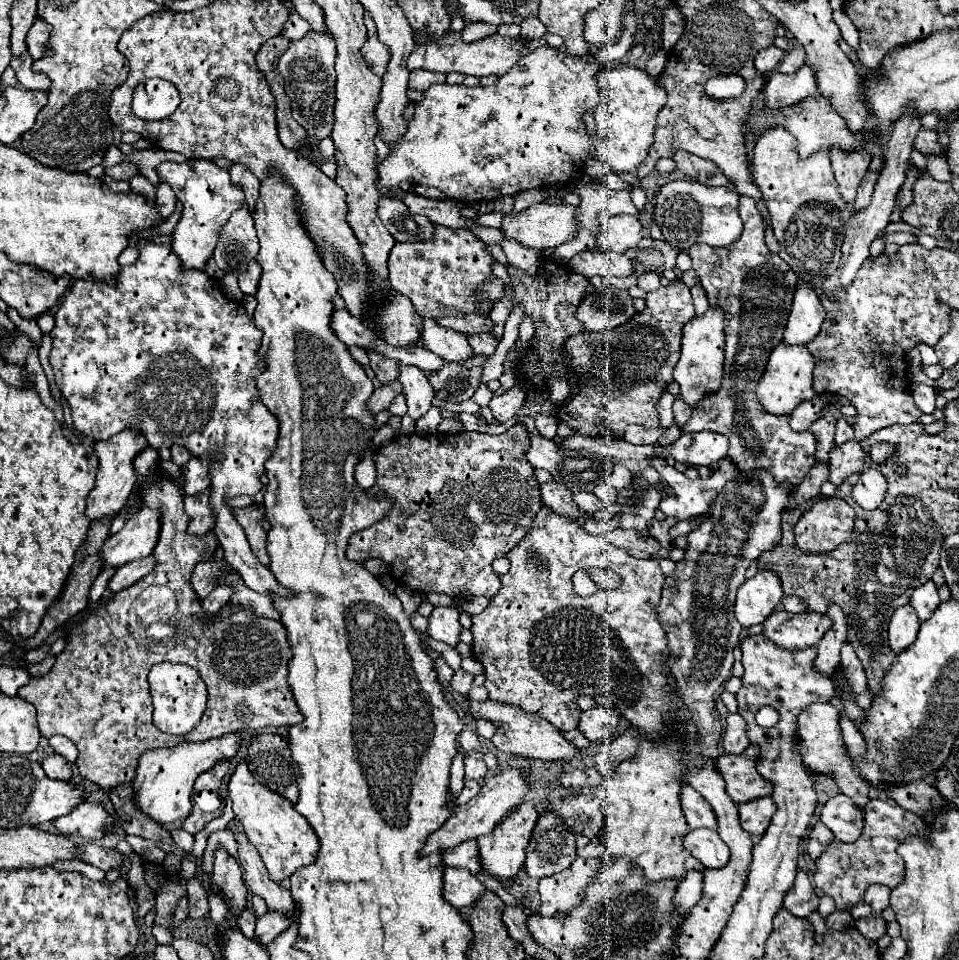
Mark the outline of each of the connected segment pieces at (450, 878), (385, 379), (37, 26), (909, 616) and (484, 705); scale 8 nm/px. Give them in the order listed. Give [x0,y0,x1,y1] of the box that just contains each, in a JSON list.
[[443,866,485,910],[365,348,399,384],[27,18,51,60],[887,604,919,654],[465,696,581,760]]

